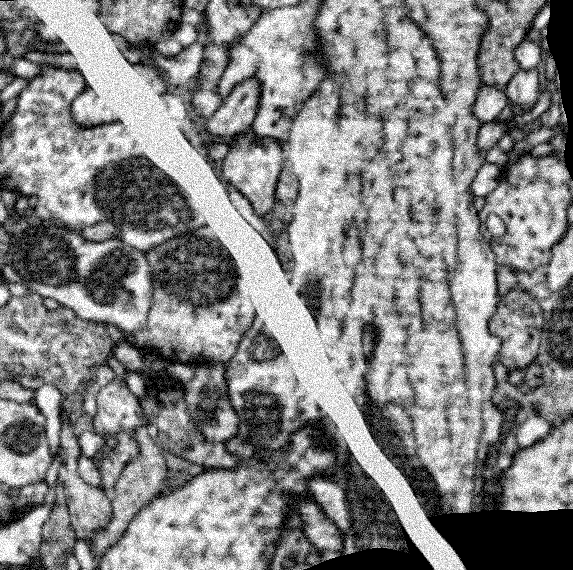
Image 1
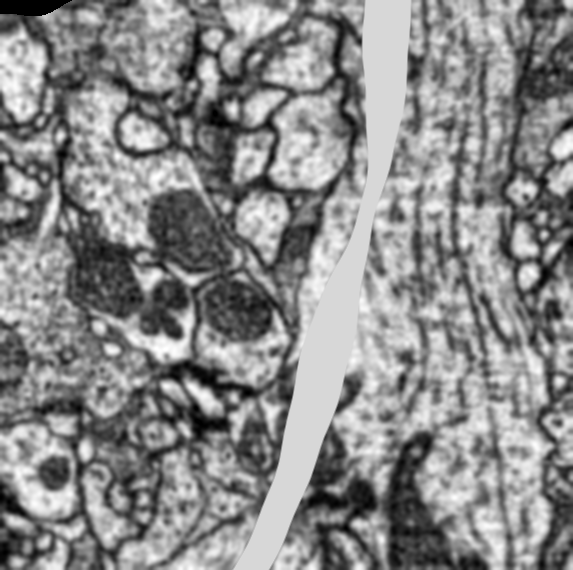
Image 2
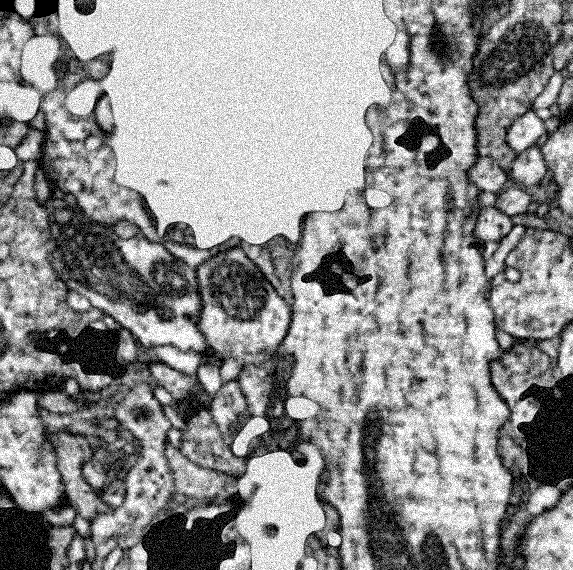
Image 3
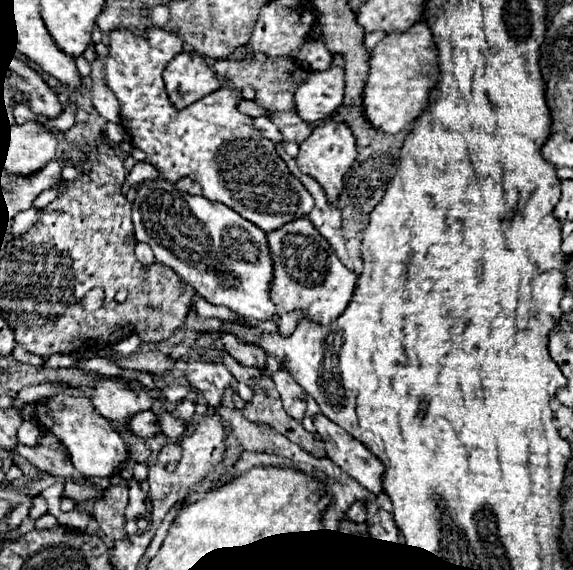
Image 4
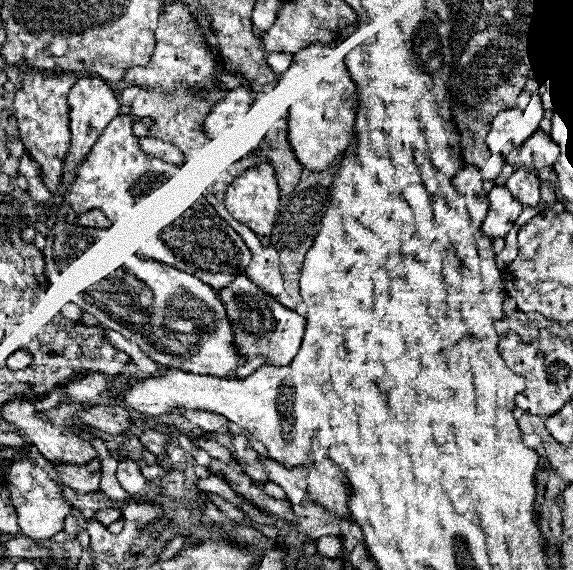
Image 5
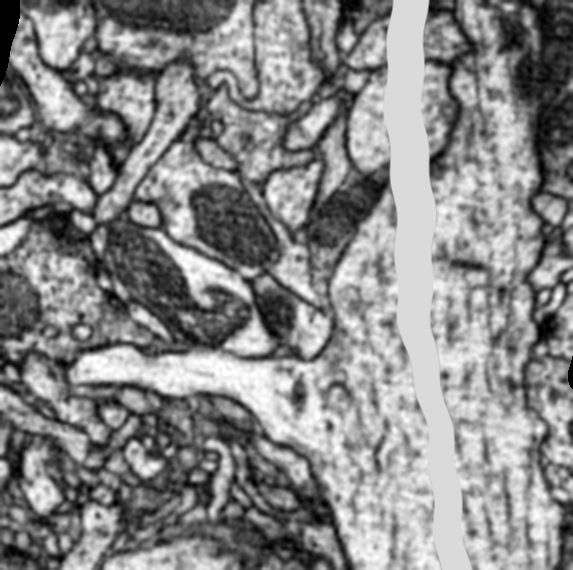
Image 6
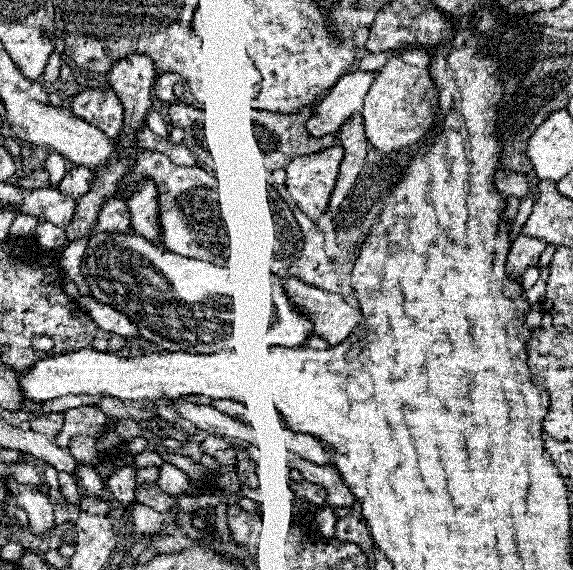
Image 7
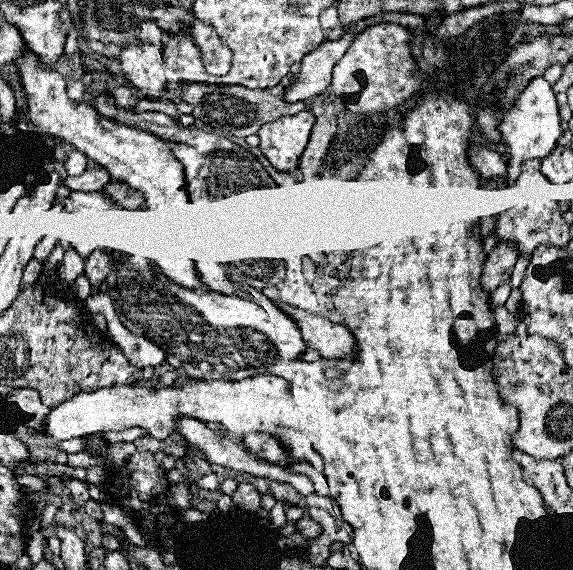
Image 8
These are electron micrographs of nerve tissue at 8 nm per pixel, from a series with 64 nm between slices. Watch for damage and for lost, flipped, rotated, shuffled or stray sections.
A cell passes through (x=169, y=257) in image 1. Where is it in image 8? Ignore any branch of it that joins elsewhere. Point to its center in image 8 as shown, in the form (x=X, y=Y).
(x=332, y=341)

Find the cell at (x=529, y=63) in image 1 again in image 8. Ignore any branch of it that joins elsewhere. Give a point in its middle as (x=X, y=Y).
(x=531, y=131)

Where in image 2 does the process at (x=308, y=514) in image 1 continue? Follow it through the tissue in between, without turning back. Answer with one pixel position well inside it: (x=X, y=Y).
(x=354, y=555)

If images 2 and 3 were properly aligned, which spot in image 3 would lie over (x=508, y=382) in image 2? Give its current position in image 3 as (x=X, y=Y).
(x=460, y=342)

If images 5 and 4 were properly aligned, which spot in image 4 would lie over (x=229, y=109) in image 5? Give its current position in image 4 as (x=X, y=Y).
(x=328, y=86)

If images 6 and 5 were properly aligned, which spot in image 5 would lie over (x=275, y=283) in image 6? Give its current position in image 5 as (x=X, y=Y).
(x=252, y=289)

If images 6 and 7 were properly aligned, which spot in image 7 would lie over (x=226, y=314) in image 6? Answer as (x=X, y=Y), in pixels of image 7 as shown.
(x=212, y=313)

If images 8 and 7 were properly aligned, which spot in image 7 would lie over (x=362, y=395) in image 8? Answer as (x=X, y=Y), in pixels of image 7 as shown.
(x=380, y=380)

